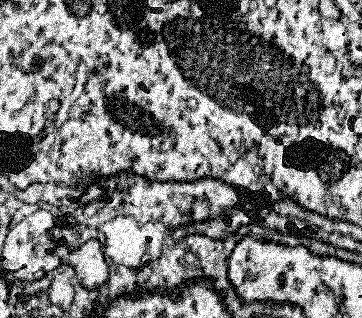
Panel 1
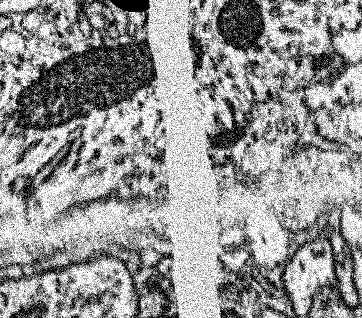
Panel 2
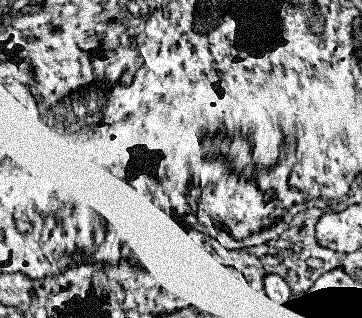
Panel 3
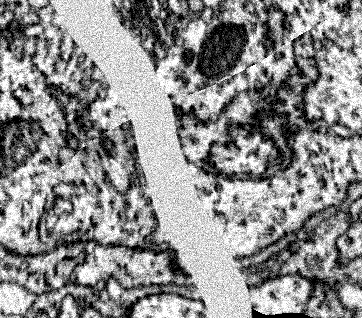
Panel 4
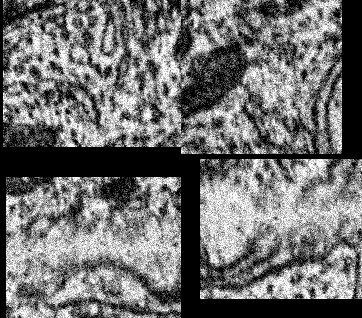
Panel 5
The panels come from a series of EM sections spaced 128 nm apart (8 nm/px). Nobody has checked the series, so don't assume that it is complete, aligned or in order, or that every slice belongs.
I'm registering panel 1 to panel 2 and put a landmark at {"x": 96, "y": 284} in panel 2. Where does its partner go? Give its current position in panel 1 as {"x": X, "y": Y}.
{"x": 256, "y": 282}

